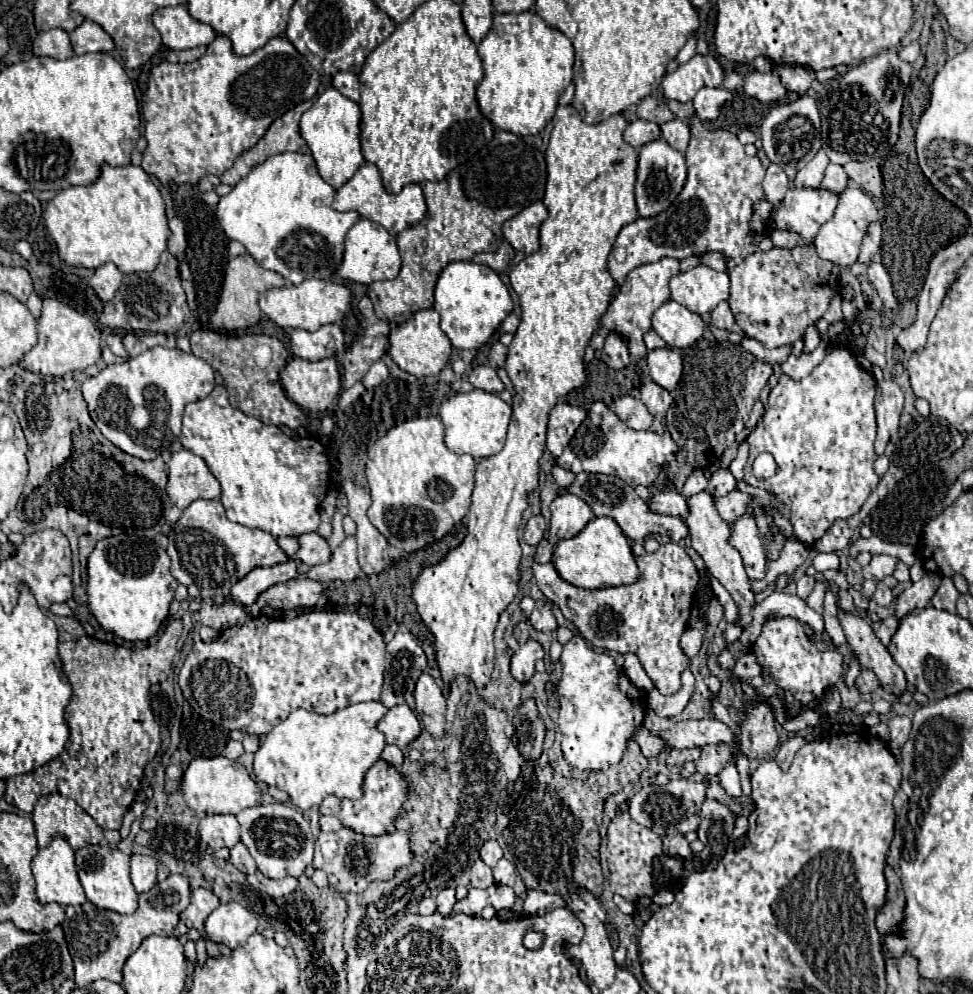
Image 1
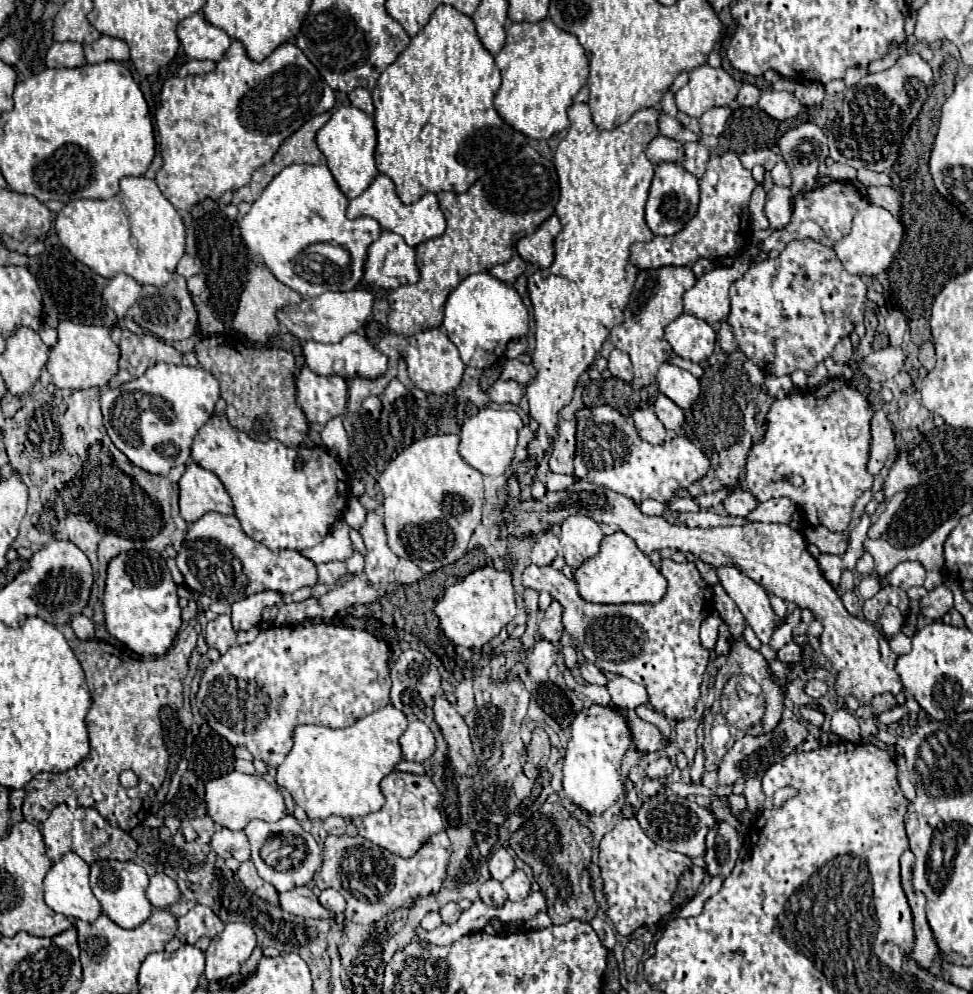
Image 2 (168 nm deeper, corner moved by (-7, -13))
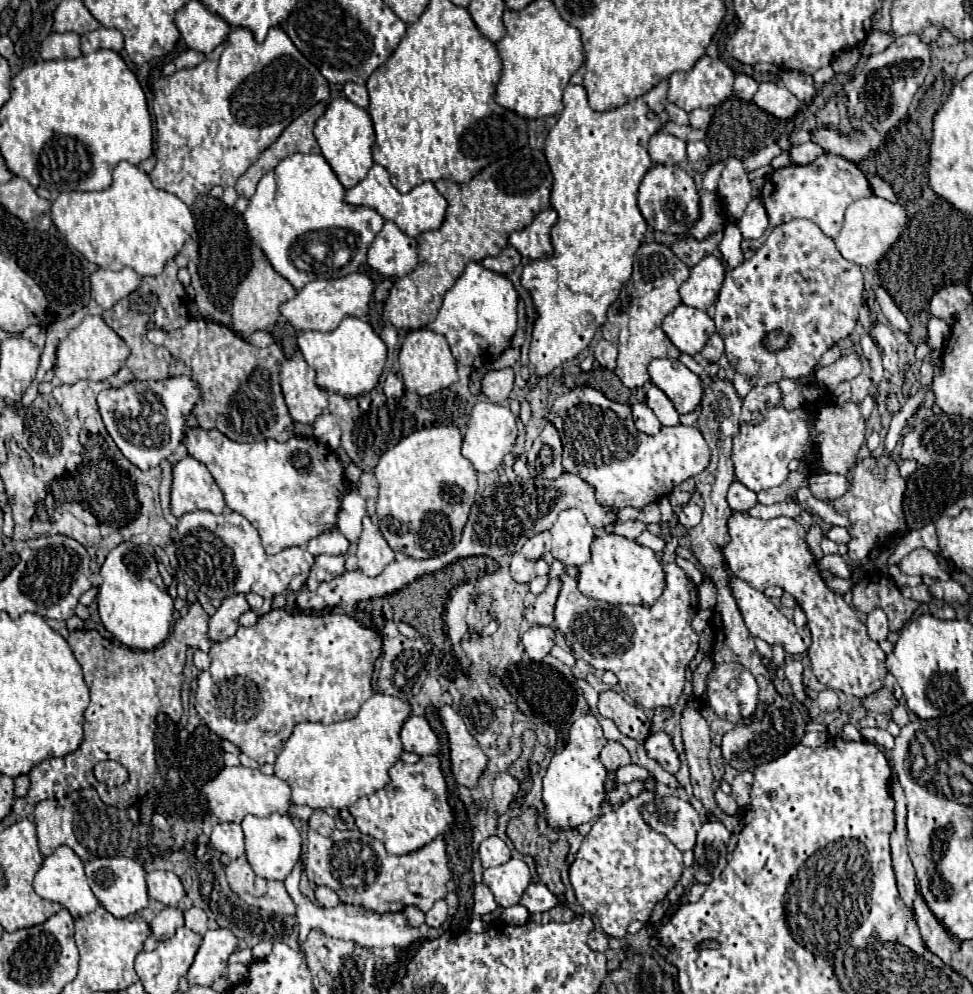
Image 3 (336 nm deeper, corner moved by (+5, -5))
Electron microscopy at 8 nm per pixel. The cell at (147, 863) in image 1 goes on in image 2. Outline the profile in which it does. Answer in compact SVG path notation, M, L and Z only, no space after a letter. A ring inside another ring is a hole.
M156 873L154 877L150 877L150 887L148 887L146 895L148 895L150 903L160 909L170 907L180 901L180 889L178 889L176 881L172 881L164 873Z

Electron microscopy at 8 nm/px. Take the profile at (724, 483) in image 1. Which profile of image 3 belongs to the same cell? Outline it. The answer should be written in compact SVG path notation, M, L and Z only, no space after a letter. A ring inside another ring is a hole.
M734 481L728 491L728 505L734 511L748 511L752 505L756 505L756 493L746 489L740 481Z

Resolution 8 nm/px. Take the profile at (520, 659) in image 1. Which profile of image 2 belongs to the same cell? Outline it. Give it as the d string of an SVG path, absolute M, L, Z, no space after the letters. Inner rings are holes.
M536 641L534 647L528 651L528 671L536 683L548 681L548 669L558 659L558 647L550 641Z

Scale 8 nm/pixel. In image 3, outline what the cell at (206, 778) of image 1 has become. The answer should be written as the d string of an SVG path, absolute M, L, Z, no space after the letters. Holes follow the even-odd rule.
M242 765L238 767L224 767L214 779L204 783L202 787L210 811L220 821L232 821L240 823L246 813L256 817L268 817L270 813L286 813L290 805L290 787L286 781L280 781L274 775L264 775L258 769L246 769Z

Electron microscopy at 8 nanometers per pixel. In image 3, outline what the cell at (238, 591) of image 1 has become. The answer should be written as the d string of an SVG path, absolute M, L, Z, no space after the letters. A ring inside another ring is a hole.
M238 593L238 595L230 595L222 601L222 605L218 607L218 611L210 617L210 639L212 641L222 641L226 637L232 637L238 629L238 619L242 613L246 613L250 609L246 595Z

